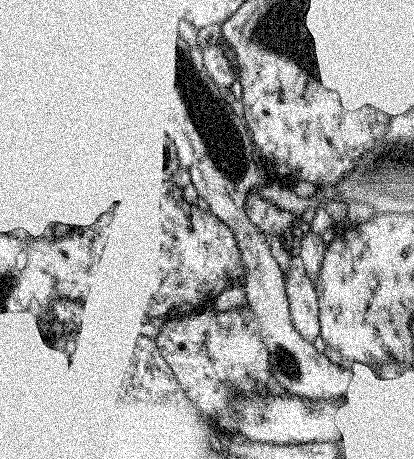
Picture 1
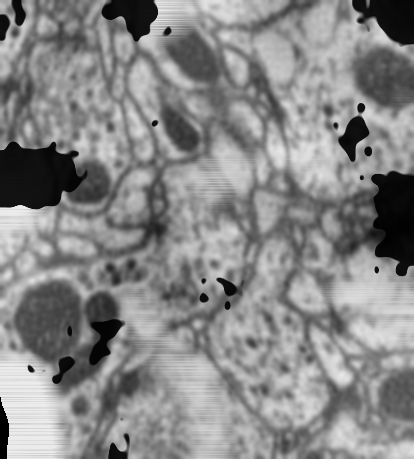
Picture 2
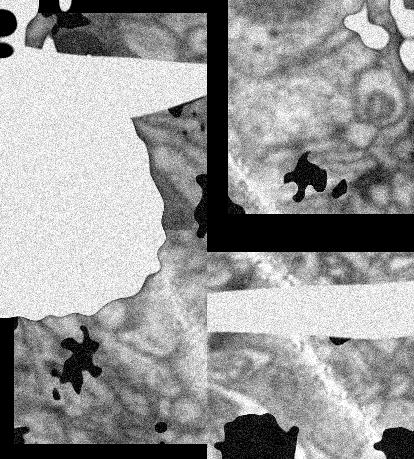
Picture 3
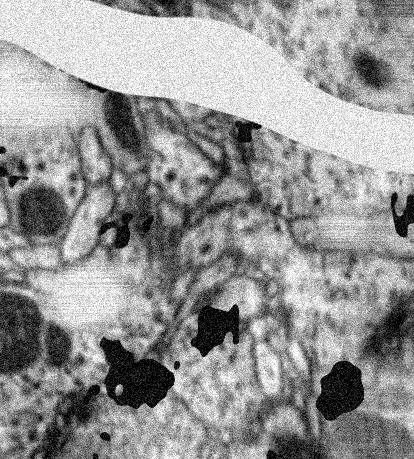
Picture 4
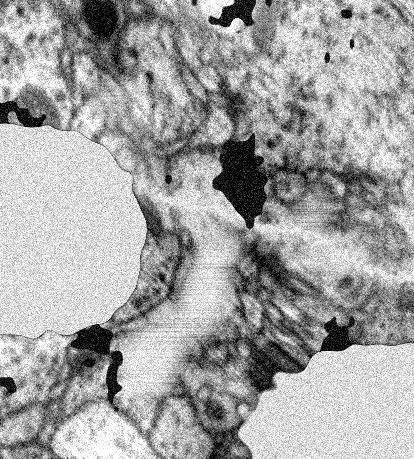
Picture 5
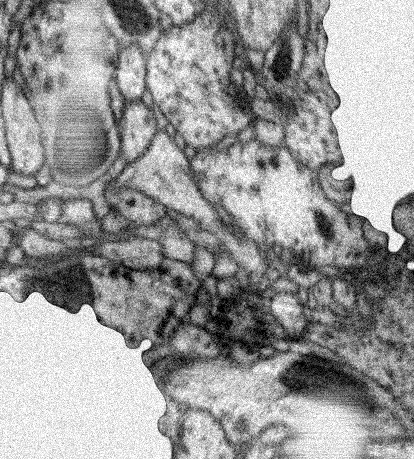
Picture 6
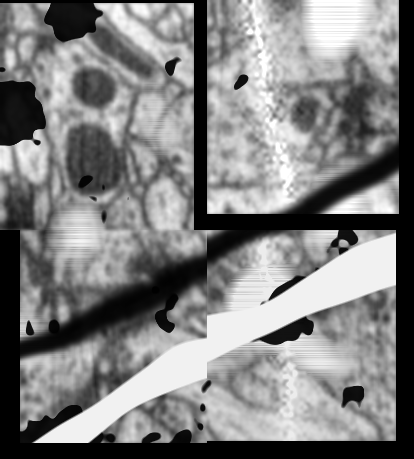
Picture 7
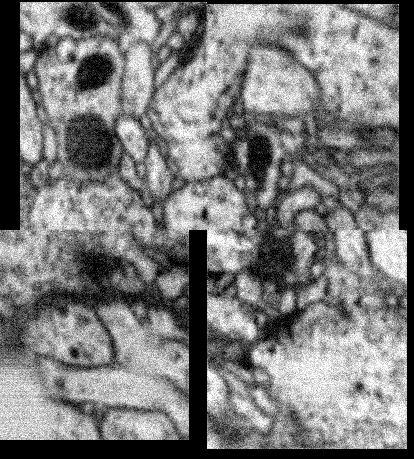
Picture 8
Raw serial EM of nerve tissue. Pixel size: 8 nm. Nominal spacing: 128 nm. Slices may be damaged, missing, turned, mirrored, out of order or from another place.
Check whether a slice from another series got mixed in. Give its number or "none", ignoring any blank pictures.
3

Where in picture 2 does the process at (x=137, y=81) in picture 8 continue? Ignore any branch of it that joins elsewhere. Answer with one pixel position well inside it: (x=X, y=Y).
(x=143, y=143)

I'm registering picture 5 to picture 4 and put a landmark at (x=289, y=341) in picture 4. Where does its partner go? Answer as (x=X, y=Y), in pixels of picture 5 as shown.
(x=276, y=293)

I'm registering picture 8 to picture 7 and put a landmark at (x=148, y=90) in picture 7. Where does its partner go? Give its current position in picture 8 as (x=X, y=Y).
(x=130, y=65)

